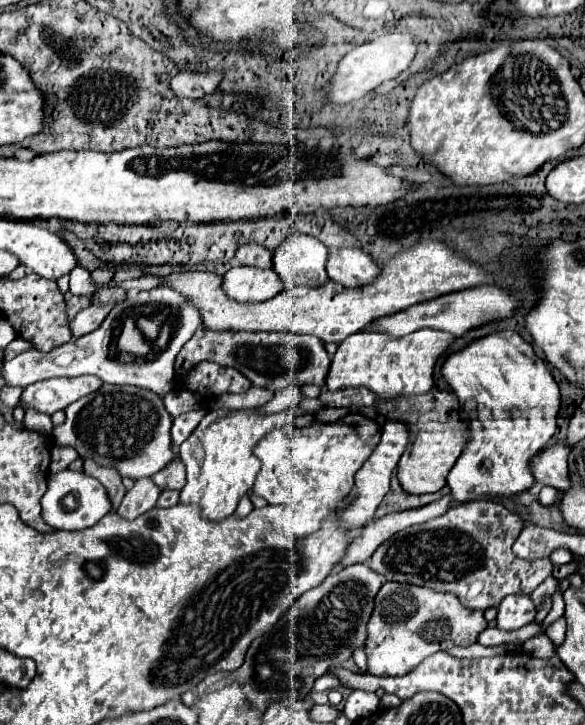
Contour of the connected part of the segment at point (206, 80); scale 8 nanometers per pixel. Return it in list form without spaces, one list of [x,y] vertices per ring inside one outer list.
[[[180,72],[172,78],[172,90],[184,98],[202,98],[218,90],[222,76],[222,72]]]

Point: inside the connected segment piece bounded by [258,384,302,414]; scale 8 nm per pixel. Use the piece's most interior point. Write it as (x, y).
(287, 397)

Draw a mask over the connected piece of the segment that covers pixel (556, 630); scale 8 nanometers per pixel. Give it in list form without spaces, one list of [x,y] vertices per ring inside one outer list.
[[[558,618],[556,622],[552,622],[548,626],[548,638],[552,640],[554,648],[558,648],[564,642],[564,632],[566,632],[566,620],[564,618]]]

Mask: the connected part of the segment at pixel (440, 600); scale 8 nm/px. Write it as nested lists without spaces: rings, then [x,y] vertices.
[[[386,582],[378,592],[368,626],[368,640],[364,646],[368,654],[368,670],[374,676],[408,674],[418,666],[418,662],[438,650],[474,644],[486,626],[488,622],[484,620],[484,612],[466,608],[456,594]]]

